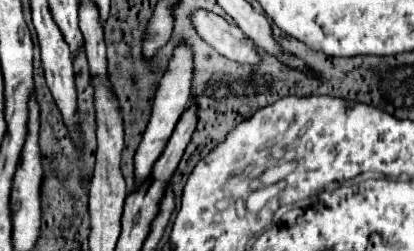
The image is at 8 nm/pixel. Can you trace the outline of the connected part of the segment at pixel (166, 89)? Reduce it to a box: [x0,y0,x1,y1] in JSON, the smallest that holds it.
[135,46,193,186]

